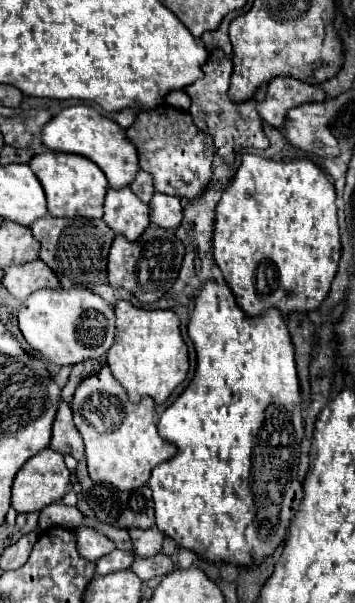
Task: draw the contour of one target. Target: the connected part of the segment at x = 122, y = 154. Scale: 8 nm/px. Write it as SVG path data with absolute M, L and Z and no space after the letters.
M76 104L64 108L58 116L54 116L42 130L42 142L50 150L58 152L74 152L96 162L106 174L112 188L126 188L134 182L140 166L134 144L124 136L124 130L110 118L102 116L98 110L86 104Z

